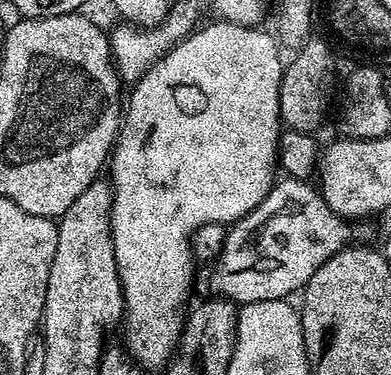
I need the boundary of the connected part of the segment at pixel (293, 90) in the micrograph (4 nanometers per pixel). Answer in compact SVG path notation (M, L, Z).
M312 34L296 51L291 64L282 71L280 84L280 114L282 123L292 131L318 131L335 82L335 62L325 39Z

